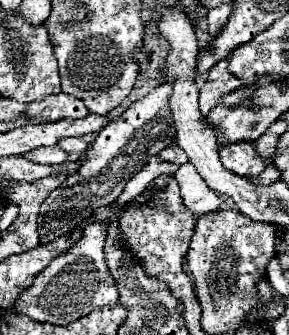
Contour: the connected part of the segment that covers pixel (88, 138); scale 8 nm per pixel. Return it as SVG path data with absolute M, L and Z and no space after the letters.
M86 134L86 136L78 136L78 138L64 138L58 142L58 146L64 148L64 152L70 156L70 160L80 160L94 140L96 140L96 134Z

